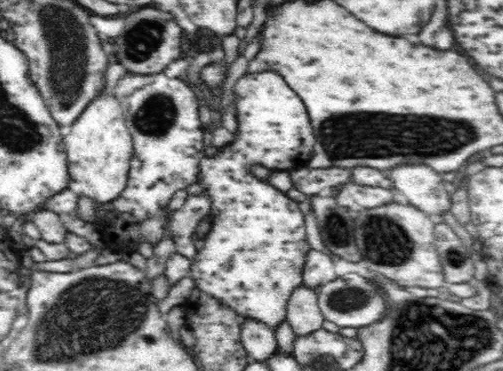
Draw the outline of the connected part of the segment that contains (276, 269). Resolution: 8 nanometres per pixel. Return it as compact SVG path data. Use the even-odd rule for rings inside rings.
M264 71L257 73L246 73L243 77L239 78L235 85L236 93L236 106L237 109L237 129L232 132L234 140L226 146L218 148L216 155L212 157L206 156L199 164L199 170L201 170L201 181L194 184L192 187L188 187L186 192L189 195L204 195L210 199L210 214L208 215L209 221L212 224L210 232L206 235L203 242L199 243L198 252L193 258L191 263L191 278L195 281L195 286L206 292L208 295L213 296L214 299L218 299L219 302L225 304L226 307L233 307L233 310L240 314L242 318L249 318L259 320L263 324L266 324L274 330L284 318L286 318L287 304L289 302L290 295L293 294L294 288L303 284L303 269L306 262L306 252L310 250L310 245L306 241L306 224L304 223L304 213L298 209L298 203L292 200L286 193L278 190L275 186L272 186L269 182L260 180L259 176L254 173L254 168L259 170L268 169L270 171L289 171L291 169L298 169L306 167L308 161L314 154L314 144L316 138L314 138L314 129L312 128L308 111L302 102L302 99L294 92L294 89L289 87L289 84L278 75L278 72Z

